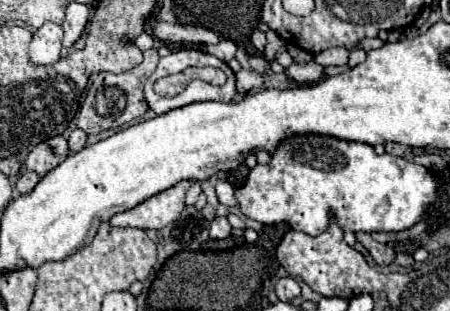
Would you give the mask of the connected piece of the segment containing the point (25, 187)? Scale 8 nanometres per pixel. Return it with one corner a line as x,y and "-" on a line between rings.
23,171
23,173
21,173
21,177
19,177
19,181
17,181
17,191
19,191
21,195
31,193
31,191
35,189
35,185
37,185
37,183
39,183
39,175
37,175
37,173

